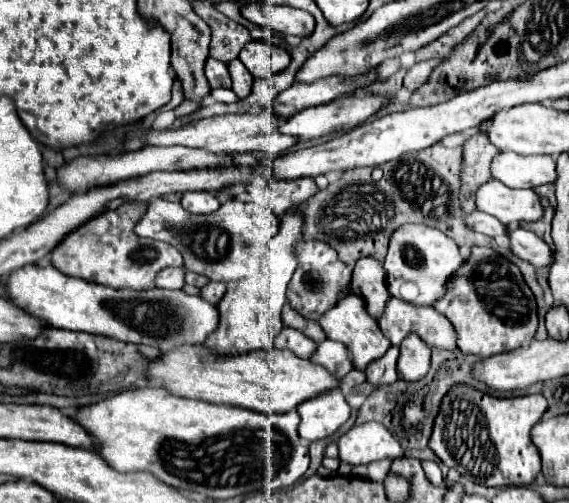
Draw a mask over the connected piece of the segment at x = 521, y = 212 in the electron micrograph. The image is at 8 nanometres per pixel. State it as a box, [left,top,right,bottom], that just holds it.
[476,180,544,226]

